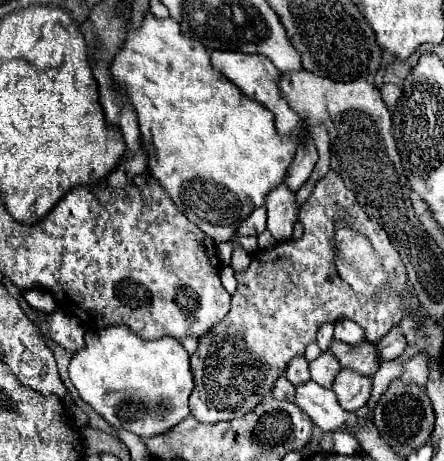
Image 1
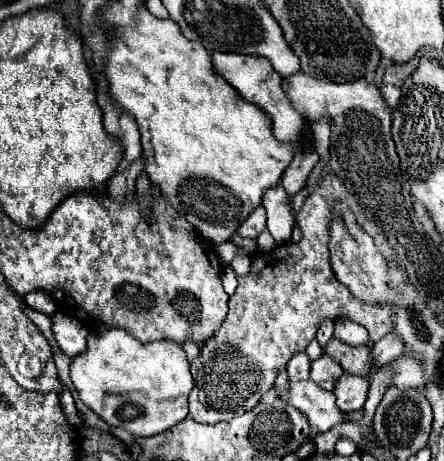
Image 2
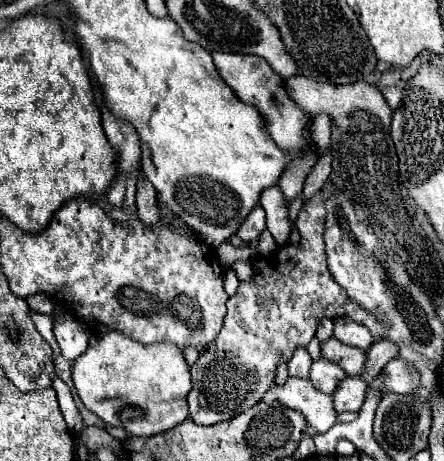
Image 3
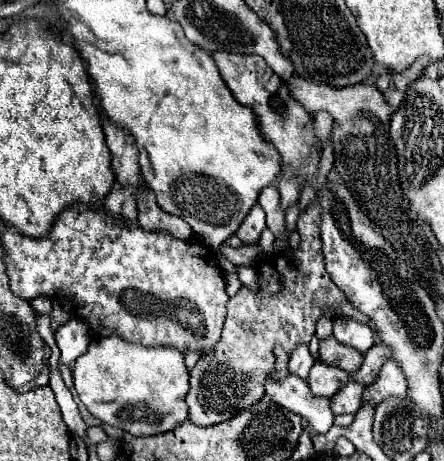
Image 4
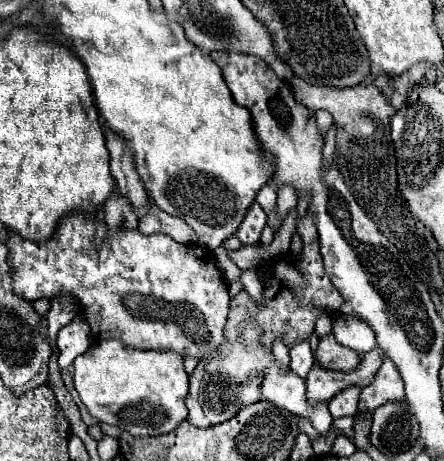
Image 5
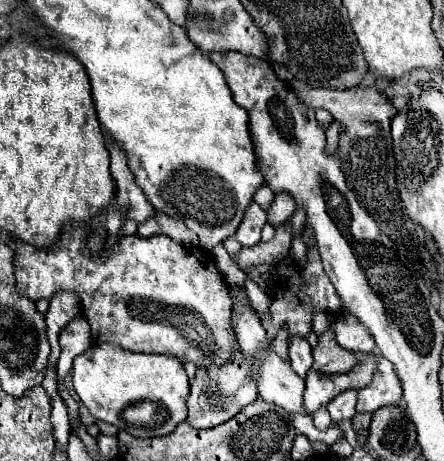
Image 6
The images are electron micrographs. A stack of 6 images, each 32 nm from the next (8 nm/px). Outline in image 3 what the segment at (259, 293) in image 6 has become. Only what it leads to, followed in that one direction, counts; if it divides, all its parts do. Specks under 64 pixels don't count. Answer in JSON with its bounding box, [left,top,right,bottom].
[232,262,252,282]

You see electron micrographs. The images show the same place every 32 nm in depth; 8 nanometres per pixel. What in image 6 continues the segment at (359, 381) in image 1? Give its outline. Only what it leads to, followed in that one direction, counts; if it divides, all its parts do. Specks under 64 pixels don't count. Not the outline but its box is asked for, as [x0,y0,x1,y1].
[328,390,356,424]

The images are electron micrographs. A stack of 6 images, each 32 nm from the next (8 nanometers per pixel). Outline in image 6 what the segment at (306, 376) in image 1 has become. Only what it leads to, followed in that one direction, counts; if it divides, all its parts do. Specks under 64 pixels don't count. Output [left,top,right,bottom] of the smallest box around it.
[290,336,312,376]

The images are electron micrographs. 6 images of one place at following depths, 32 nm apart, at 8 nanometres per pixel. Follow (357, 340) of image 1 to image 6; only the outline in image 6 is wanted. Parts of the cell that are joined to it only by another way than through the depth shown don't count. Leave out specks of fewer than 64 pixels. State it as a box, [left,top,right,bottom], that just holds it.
[334,314,376,352]

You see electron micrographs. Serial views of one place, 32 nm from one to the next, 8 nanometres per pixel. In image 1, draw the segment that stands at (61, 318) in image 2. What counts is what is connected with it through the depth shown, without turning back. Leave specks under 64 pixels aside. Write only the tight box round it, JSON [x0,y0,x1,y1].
[48,312,84,352]

